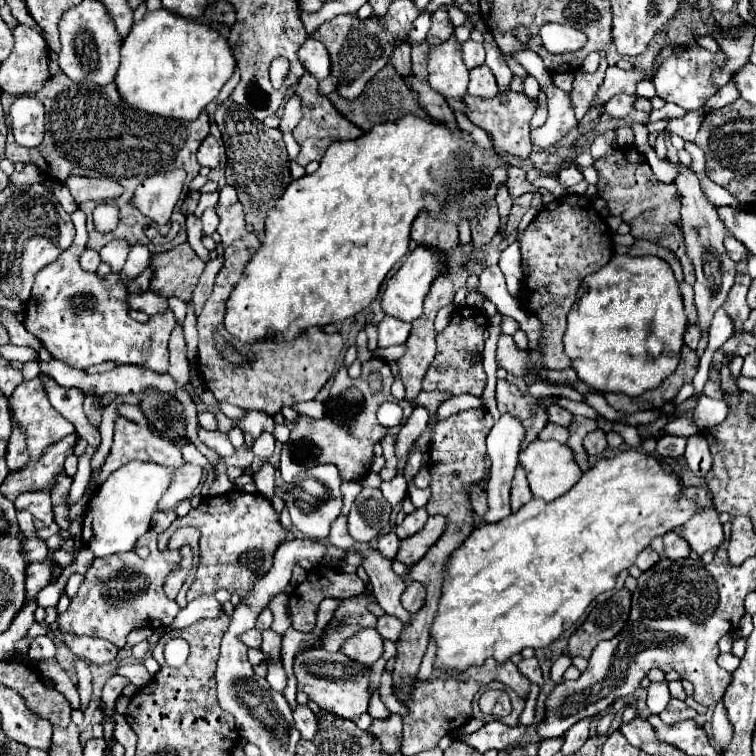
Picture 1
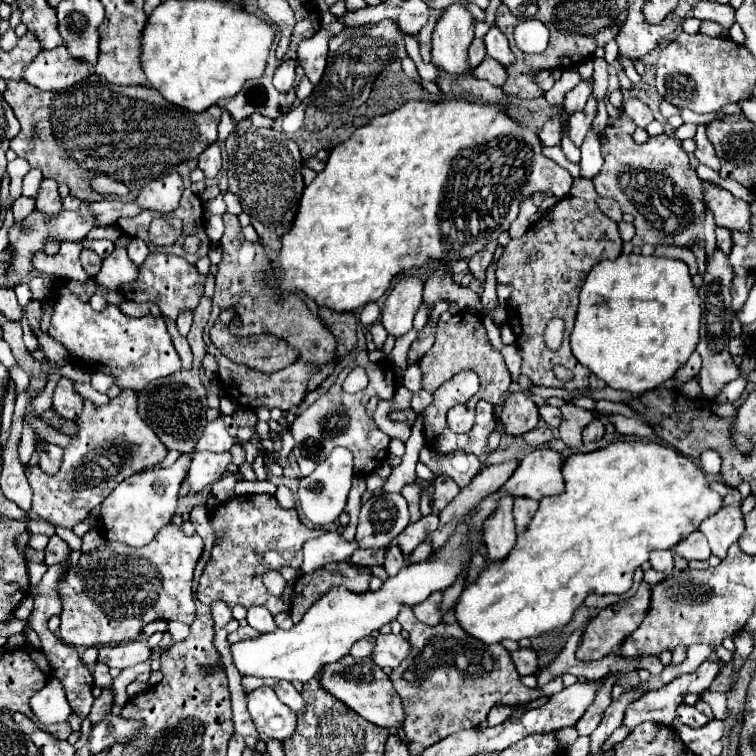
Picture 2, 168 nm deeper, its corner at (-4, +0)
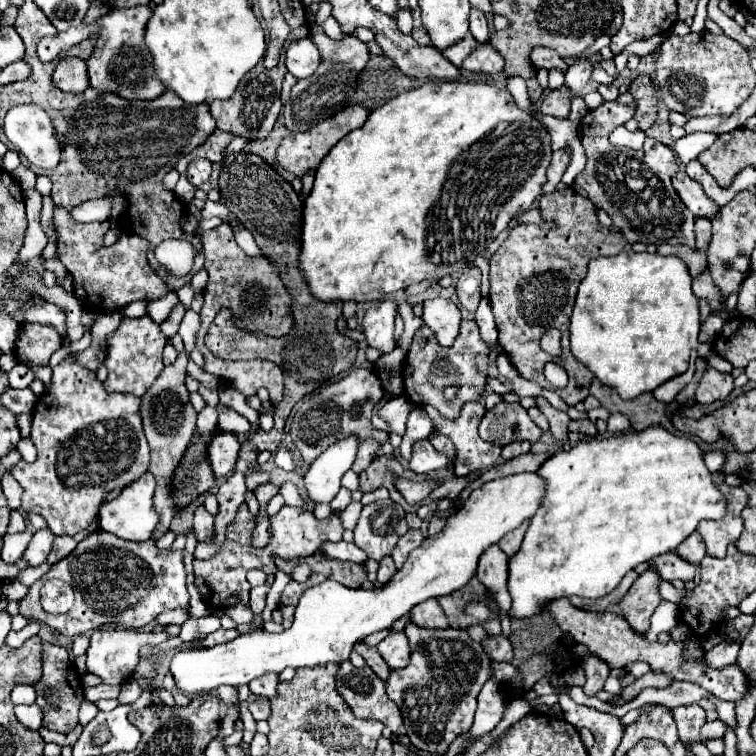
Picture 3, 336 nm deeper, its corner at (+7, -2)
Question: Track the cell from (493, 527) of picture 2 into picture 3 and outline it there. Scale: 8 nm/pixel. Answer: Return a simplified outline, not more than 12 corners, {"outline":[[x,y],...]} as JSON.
{"outline":[[495,544],[479,558],[477,578],[493,596],[509,636],[509,558]]}

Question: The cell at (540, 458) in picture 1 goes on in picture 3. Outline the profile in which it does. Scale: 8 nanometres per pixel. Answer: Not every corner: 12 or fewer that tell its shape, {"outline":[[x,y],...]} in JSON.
{"outline":[[533,472],[481,484],[391,582],[325,580],[293,626],[169,666],[185,696],[349,660],[427,598],[463,588],[479,556],[537,512]]}

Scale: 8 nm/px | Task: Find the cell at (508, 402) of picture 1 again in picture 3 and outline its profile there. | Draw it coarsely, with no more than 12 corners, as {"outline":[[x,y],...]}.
{"outline":[[499,402],[479,422],[485,442],[541,438],[521,404]]}

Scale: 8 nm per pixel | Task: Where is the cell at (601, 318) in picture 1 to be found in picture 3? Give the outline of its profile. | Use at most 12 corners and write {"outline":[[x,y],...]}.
{"outline":[[677,256],[589,262],[571,352],[621,398],[687,372]]}

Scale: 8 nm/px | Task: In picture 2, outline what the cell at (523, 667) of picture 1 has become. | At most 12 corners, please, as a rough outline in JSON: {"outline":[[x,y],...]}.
{"outline":[[532,648],[512,656],[520,676],[538,672],[538,656]]}

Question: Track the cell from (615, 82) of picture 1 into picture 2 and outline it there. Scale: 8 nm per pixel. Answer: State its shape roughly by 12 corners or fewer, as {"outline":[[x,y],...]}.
{"outline":[[588,98],[582,112],[568,118],[570,138],[580,146],[596,116],[598,100]]}

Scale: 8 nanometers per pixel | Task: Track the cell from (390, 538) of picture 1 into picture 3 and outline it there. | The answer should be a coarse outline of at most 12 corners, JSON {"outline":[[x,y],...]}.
{"outline":[[391,558],[379,562],[379,584],[387,584],[393,578],[395,568]]}

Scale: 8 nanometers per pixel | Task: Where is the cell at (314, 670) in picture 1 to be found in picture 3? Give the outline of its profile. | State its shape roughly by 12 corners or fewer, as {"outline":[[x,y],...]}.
{"outline":[[341,666],[337,686],[357,718],[407,732],[369,666]]}

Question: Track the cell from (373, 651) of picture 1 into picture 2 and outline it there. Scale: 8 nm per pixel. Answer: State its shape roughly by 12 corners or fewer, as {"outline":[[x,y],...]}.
{"outline":[[378,634],[372,660],[380,668],[398,668],[410,642]]}

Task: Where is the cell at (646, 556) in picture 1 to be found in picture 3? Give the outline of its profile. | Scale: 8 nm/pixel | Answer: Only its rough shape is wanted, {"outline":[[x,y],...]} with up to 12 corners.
{"outline":[[677,552],[651,562],[663,580],[695,578],[697,566]]}

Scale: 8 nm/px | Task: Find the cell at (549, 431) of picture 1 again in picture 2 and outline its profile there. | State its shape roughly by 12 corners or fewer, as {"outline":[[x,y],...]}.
{"outline":[[534,428],[524,434],[532,446],[542,446],[554,440],[550,428]]}

